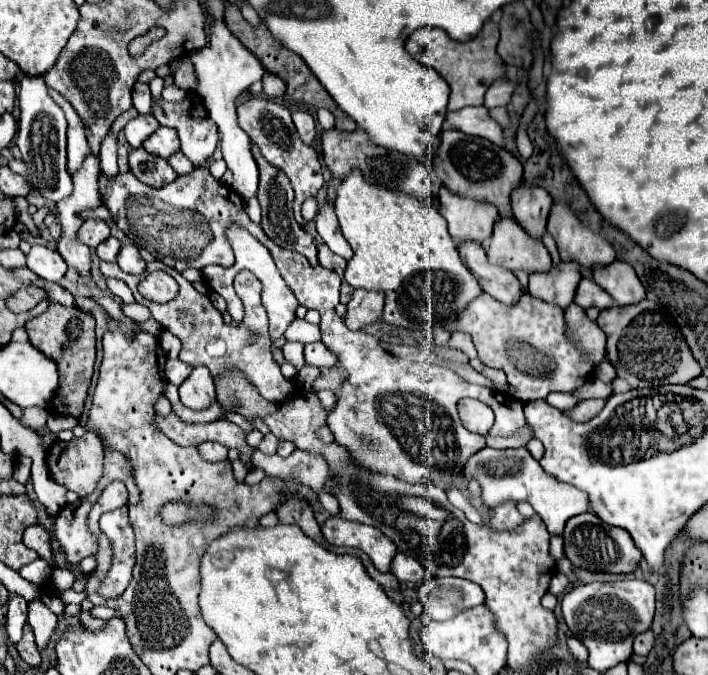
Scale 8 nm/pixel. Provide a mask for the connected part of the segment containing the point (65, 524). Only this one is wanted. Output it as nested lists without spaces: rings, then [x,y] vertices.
[[[93,496],[83,498],[81,506],[75,508],[75,520],[55,520],[55,540],[61,544],[73,566],[97,550],[97,540],[83,540],[83,536],[91,536],[85,522],[93,502]]]

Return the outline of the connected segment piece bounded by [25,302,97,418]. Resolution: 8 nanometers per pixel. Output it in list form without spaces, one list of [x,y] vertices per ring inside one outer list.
[[[51,302],[43,314],[31,318],[25,324],[29,342],[47,358],[51,358],[59,368],[59,386],[49,402],[49,412],[69,414],[75,418],[81,416],[97,355],[95,326],[93,318],[89,318],[87,312],[79,308],[65,308],[57,302]]]

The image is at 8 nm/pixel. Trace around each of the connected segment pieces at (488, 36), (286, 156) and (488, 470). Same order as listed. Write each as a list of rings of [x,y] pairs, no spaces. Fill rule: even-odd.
[[[491,18],[485,22],[483,30],[479,32],[477,38],[467,40],[467,42],[457,42],[457,40],[445,40],[445,42],[431,42],[421,50],[421,64],[427,68],[433,68],[437,74],[443,76],[443,80],[449,84],[451,94],[449,96],[449,110],[457,110],[463,106],[479,106],[483,104],[483,96],[487,88],[497,80],[505,78],[505,68],[503,60],[495,52],[499,40],[499,22],[497,18]]]
[[[243,96],[241,102],[239,102],[239,108],[237,108],[237,124],[241,126],[241,130],[245,130],[245,134],[249,136],[251,142],[255,142],[259,148],[261,148],[261,154],[263,158],[273,164],[275,168],[279,168],[291,182],[293,190],[295,190],[295,202],[293,202],[293,212],[295,212],[295,218],[301,226],[305,226],[305,220],[301,216],[301,204],[311,198],[311,196],[317,196],[317,192],[321,190],[323,186],[323,174],[321,174],[321,164],[319,164],[319,158],[317,158],[317,152],[303,144],[295,126],[293,126],[293,120],[291,120],[291,114],[285,106],[269,100],[269,98],[257,98],[257,96]]]
[[[483,448],[477,454],[465,462],[465,478],[477,480],[481,486],[481,498],[487,508],[501,506],[505,502],[529,502],[533,510],[543,518],[547,530],[551,536],[563,534],[565,522],[581,512],[587,512],[587,494],[567,486],[565,482],[555,480],[553,476],[545,474],[545,470],[539,466],[539,462],[529,454],[527,448],[513,448],[513,450],[493,450]]]

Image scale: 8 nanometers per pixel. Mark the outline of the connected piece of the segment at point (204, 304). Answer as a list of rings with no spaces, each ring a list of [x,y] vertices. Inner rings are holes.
[[[159,260],[147,263],[145,272],[141,276],[129,276],[129,274],[121,272],[117,262],[101,262],[101,272],[103,272],[105,278],[119,278],[119,280],[123,280],[131,288],[131,292],[135,296],[135,302],[141,302],[143,306],[147,306],[151,310],[153,318],[165,330],[169,330],[173,336],[177,336],[181,340],[183,348],[181,348],[179,360],[187,362],[189,366],[207,366],[211,376],[213,376],[213,380],[223,370],[235,368],[235,370],[243,372],[245,378],[257,388],[257,392],[269,402],[283,404],[283,402],[289,402],[291,398],[297,396],[297,386],[291,386],[291,382],[281,376],[279,364],[271,356],[271,340],[269,340],[269,334],[267,334],[267,312],[265,312],[265,308],[261,304],[261,282],[251,272],[243,270],[243,272],[239,272],[235,276],[235,292],[237,292],[237,296],[241,298],[241,302],[245,306],[245,318],[243,318],[243,322],[239,326],[237,324],[225,324],[221,312],[211,304],[211,300],[205,294],[199,294],[191,286],[191,282],[187,282],[179,272],[175,272],[173,268],[165,266]],[[154,270],[167,272],[179,284],[179,294],[173,300],[165,302],[165,304],[149,302],[138,292],[139,282],[145,278],[145,274]],[[181,302],[189,302],[189,316],[183,316],[179,312],[183,308]]]

